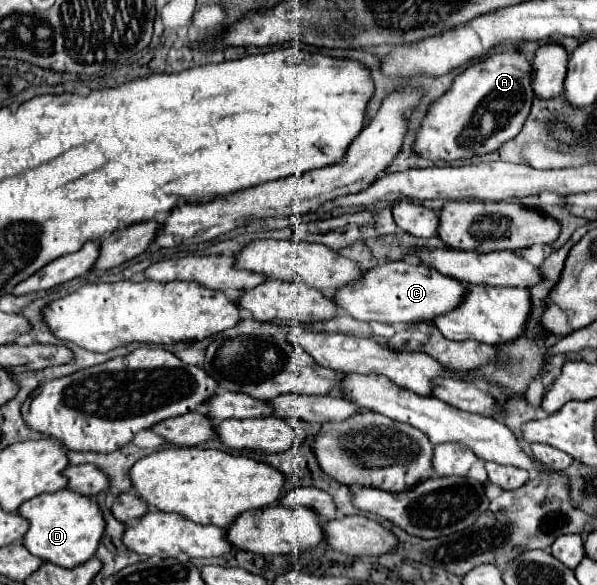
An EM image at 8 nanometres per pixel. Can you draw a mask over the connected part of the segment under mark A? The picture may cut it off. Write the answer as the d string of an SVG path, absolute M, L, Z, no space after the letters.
M521 52L493 54L459 72L451 88L435 100L417 134L415 152L429 160L461 160L483 156L515 138L535 98L531 88L531 62Z

